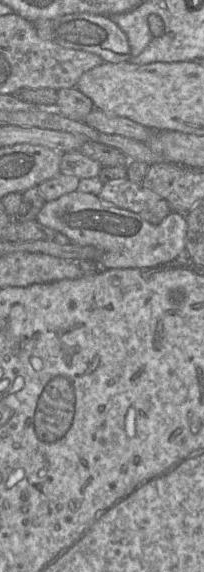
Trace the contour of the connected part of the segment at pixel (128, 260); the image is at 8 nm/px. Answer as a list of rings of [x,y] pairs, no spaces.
[[[76,190],[46,202],[36,219],[42,225],[66,235],[73,244],[96,248],[100,251],[100,258],[96,263],[104,269],[155,267],[185,255],[187,220],[183,213],[176,211],[172,211],[158,224],[152,224],[133,211],[102,201],[98,195]]]

